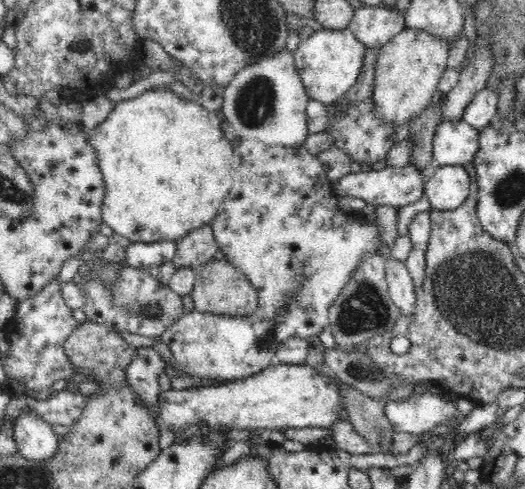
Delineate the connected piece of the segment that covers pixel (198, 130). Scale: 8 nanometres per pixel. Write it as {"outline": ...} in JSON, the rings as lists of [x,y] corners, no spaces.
{"outline":[[[165,86],[146,90],[142,94],[138,94],[136,98],[130,98],[130,100],[116,102],[114,110],[110,112],[106,120],[89,131],[87,136],[88,144],[91,144],[91,147],[95,150],[98,166],[104,181],[104,200],[101,210],[104,224],[108,224],[114,233],[129,238],[132,243],[152,243],[170,240],[178,242],[191,230],[212,222],[216,218],[221,204],[227,197],[233,183],[231,172],[235,157],[233,156],[232,144],[230,140],[226,139],[220,127],[221,122],[222,117],[217,113],[209,112],[202,105],[198,106],[198,104],[186,100],[186,98],[180,98],[180,96],[177,96],[170,88]]]}

